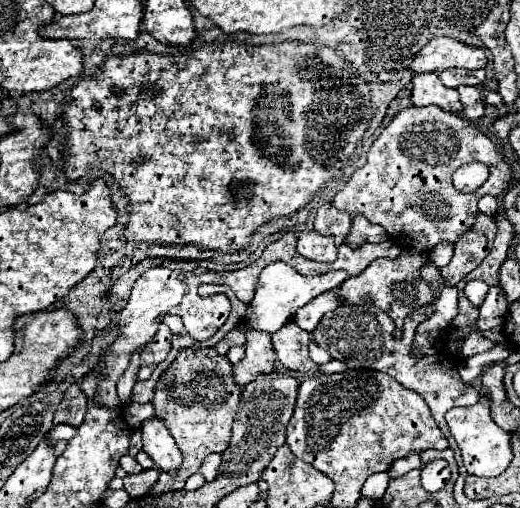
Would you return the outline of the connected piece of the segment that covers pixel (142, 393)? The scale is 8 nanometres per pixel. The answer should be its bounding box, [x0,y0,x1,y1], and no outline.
[132,361,170,403]

